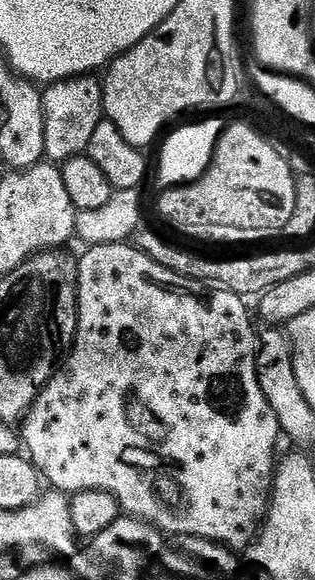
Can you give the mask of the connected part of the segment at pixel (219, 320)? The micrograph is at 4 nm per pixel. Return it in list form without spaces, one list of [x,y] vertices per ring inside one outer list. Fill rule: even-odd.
[[[128,241],[107,243],[102,246],[89,246],[86,254],[79,258],[77,262],[77,335],[73,337],[73,348],[69,351],[67,357],[62,361],[58,371],[53,375],[52,380],[42,388],[41,394],[35,400],[32,408],[25,413],[25,417],[19,426],[19,433],[23,443],[24,453],[30,462],[37,468],[38,474],[46,483],[49,482],[54,491],[60,492],[66,496],[72,496],[79,492],[88,490],[102,490],[107,492],[120,504],[122,511],[130,518],[141,518],[149,522],[156,530],[161,531],[165,536],[195,536],[196,538],[206,538],[212,542],[218,542],[228,546],[234,552],[244,551],[252,544],[260,530],[262,522],[265,521],[265,515],[269,512],[269,495],[273,492],[273,475],[275,473],[275,459],[277,454],[277,438],[282,437],[281,426],[275,420],[275,412],[270,408],[267,396],[263,396],[263,388],[259,388],[257,379],[257,344],[259,341],[258,331],[253,331],[253,322],[249,319],[249,310],[245,307],[246,299],[242,295],[222,290],[220,286],[214,286],[207,282],[200,282],[194,278],[184,278],[151,260],[142,250],[137,249],[136,245]]]

